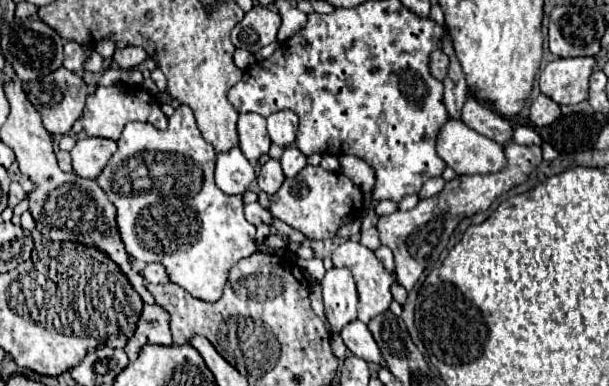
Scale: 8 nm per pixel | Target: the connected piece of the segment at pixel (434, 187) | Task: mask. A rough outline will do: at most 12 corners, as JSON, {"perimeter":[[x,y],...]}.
{"perimeter":[[441,176],[429,178],[423,184],[419,198],[439,194],[445,180]]}

